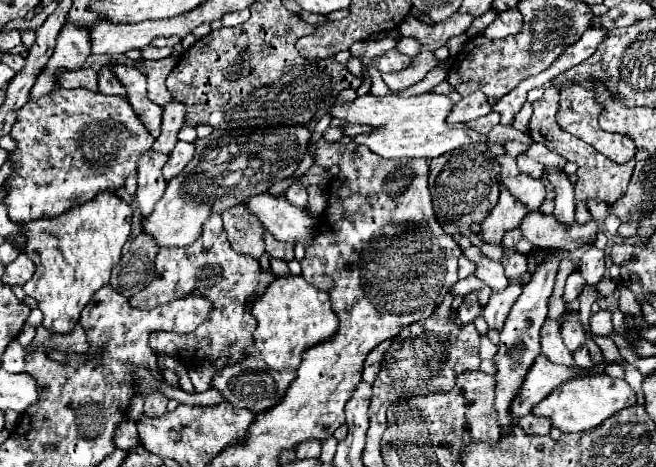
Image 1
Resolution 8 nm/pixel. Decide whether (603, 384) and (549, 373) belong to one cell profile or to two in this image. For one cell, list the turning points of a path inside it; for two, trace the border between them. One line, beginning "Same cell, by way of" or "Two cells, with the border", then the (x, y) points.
Two cells, with the border (533, 412), (534, 407), (542, 399), (550, 395), (558, 385), (562, 385), (562, 383), (574, 377), (593, 377), (605, 373)

